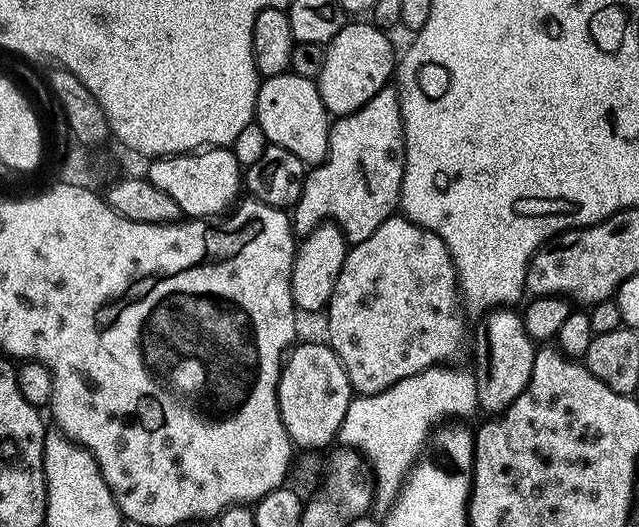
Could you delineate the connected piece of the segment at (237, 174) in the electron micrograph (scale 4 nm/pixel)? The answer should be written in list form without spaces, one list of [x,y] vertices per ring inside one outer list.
[[[206,147],[186,151],[183,155],[154,158],[148,179],[155,189],[163,189],[167,197],[175,200],[182,216],[195,219],[217,217],[228,212],[243,191],[243,168],[239,161],[235,161],[235,153],[229,147]]]

